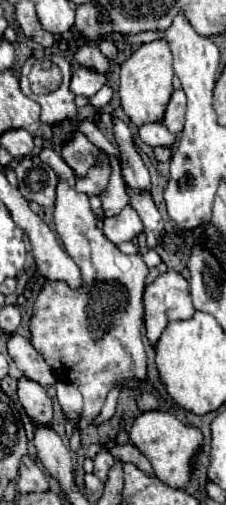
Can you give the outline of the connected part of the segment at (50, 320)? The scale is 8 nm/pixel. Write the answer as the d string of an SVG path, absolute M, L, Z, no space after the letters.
M43 149L39 153L41 161L47 163L55 173L57 173L57 203L55 203L55 229L65 245L65 251L73 261L79 265L83 273L83 287L79 291L69 289L63 281L45 281L31 319L31 341L35 349L45 357L47 365L53 369L59 381L69 381L73 383L81 395L83 395L83 413L79 419L79 429L87 427L101 411L105 397L113 385L113 381L127 383L129 387L137 387L145 375L147 375L147 365L145 365L145 349L141 341L141 319L143 319L143 289L145 289L145 277L149 269L143 263L143 257L137 255L125 255L121 253L97 227L97 217L89 205L89 195L79 193L75 189L77 175L75 171L63 161L59 153L53 149Z

